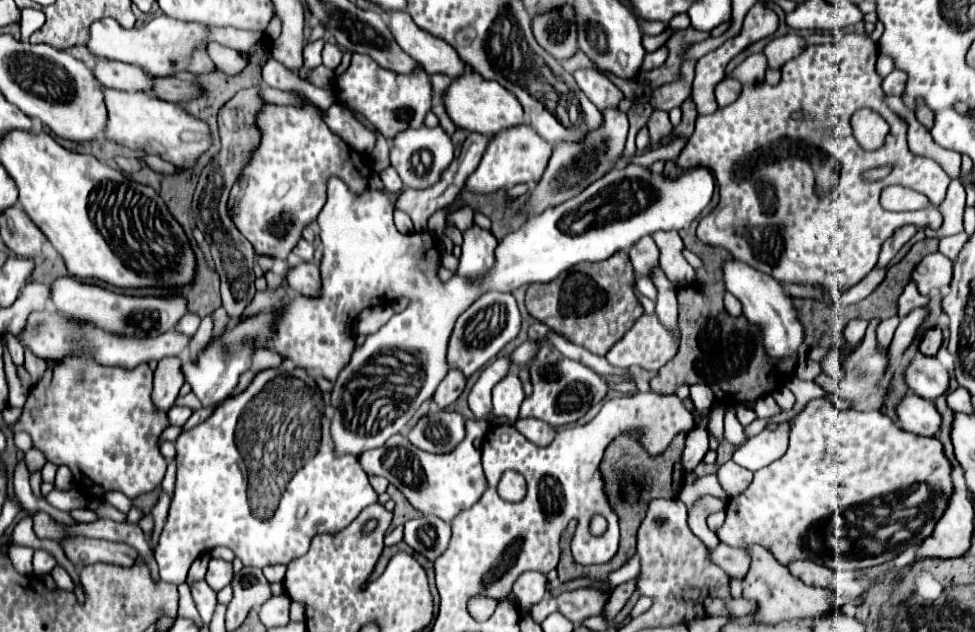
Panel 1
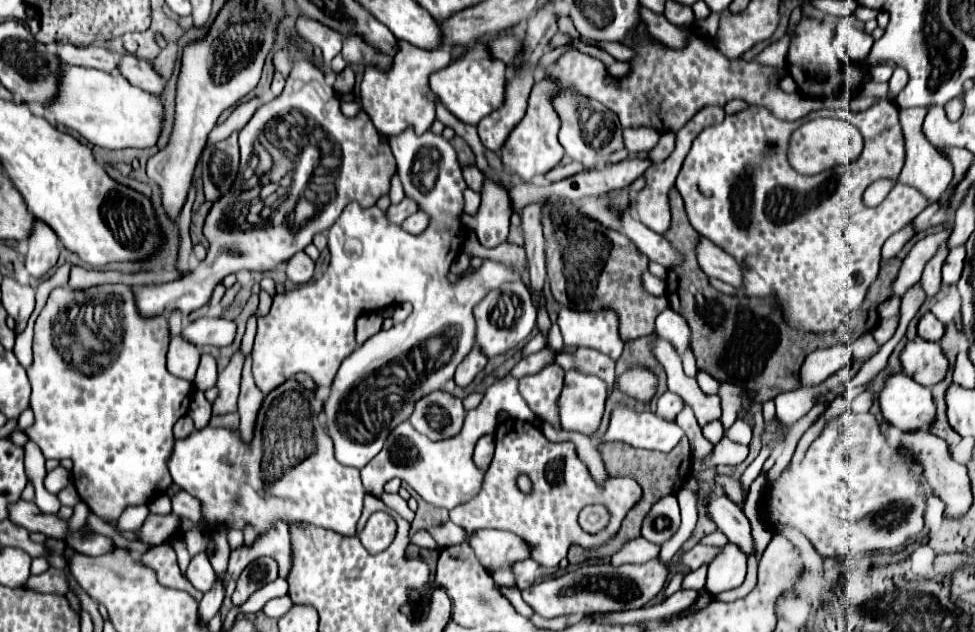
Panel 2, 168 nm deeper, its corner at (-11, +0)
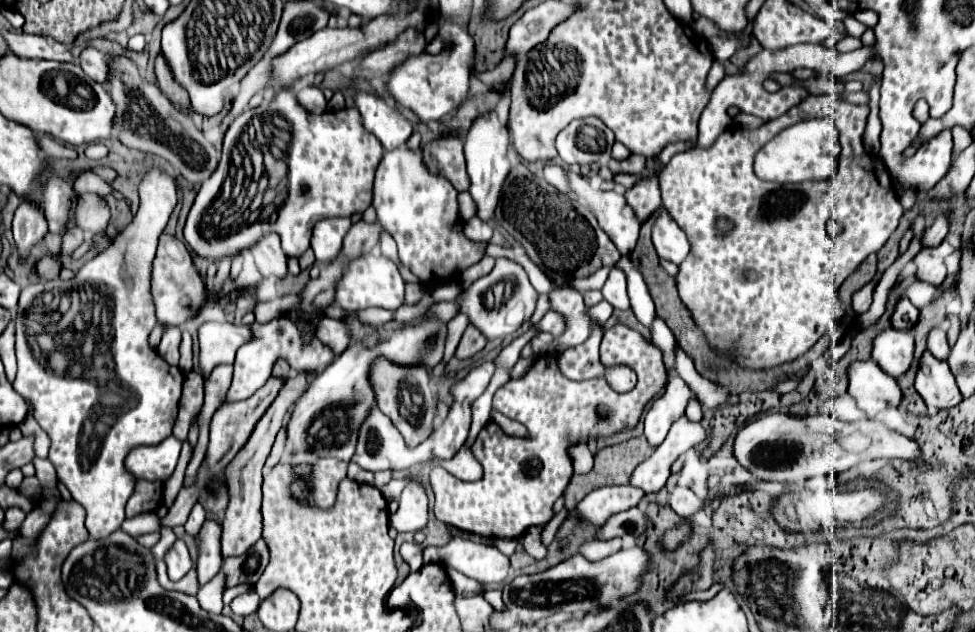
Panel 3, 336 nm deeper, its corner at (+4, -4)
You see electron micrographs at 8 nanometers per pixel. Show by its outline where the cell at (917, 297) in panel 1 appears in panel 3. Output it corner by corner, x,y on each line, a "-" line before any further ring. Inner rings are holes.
939,213
923,237
923,247
937,247
949,233
949,215

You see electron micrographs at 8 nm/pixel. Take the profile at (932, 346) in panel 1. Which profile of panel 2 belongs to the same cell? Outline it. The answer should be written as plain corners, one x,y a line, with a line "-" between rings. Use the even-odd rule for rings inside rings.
926,313
918,323
918,335
926,341
940,341
944,337
944,325
932,313

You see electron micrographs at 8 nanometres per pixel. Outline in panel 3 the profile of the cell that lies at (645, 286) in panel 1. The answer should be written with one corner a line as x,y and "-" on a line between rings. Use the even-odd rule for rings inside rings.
611,267
601,293
615,309
629,309
631,307
629,295
627,295
627,277
625,277
625,271
619,267

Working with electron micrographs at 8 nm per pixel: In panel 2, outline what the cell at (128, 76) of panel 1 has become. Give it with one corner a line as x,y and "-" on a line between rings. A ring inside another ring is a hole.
56,43
56,53
68,65
80,65
80,67
88,67
88,69
106,71
106,73
118,71
118,59
108,49
98,47
98,45
74,47
68,43

